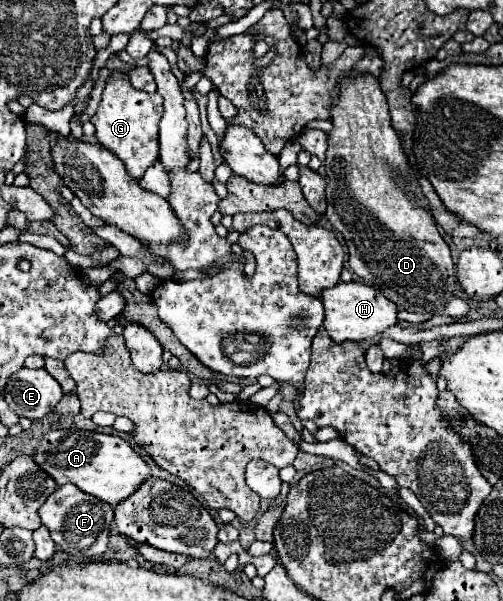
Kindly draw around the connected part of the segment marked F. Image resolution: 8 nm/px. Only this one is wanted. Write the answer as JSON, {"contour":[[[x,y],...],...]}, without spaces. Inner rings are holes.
{"contour":[[[66,483],[56,487],[56,491],[40,507],[40,519],[50,529],[50,537],[54,539],[54,543],[58,543],[62,551],[76,555],[78,559],[96,559],[106,551],[114,509],[112,505],[80,491],[76,485]],[[56,517],[58,517],[58,523],[56,523]],[[60,517],[62,517],[62,523],[60,523]]]}

